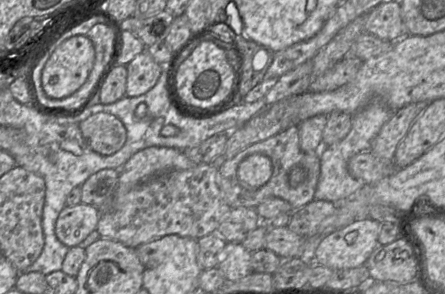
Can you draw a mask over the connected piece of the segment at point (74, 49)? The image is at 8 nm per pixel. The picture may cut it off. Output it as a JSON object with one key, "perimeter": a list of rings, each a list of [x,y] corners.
{"perimeter":[[[87,35],[66,39],[56,47],[42,70],[42,89],[54,99],[72,95],[86,82],[94,60],[95,48]]]}

